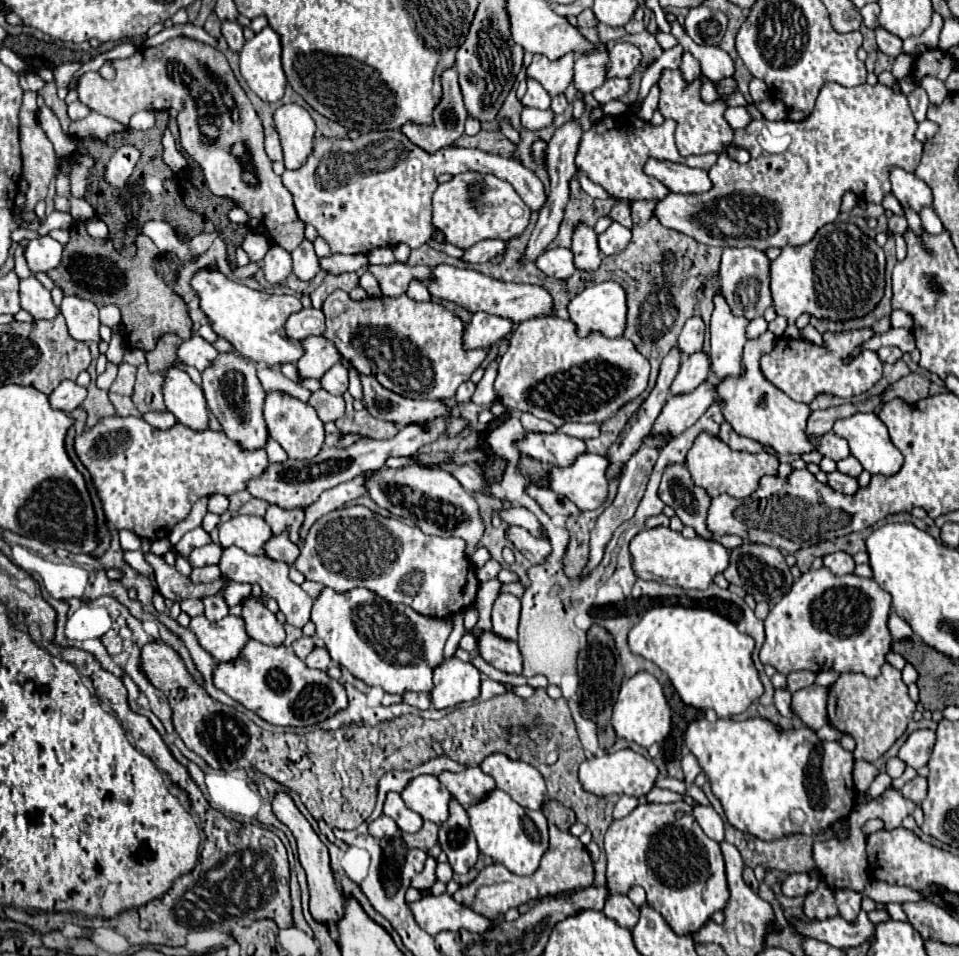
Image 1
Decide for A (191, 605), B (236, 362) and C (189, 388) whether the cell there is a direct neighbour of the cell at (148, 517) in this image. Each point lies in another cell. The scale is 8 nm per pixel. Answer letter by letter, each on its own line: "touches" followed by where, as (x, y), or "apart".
A: apart
B: touches (239, 443)
C: touches (191, 427)

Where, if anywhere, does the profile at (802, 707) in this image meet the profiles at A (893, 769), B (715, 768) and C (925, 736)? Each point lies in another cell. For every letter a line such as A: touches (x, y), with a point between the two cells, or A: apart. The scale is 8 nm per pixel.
A: apart
B: touches (808, 726)
C: apart

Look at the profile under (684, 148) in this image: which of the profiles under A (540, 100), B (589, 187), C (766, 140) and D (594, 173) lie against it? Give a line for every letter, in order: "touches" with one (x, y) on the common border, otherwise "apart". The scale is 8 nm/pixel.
A: apart
B: apart
C: touches (740, 146)
D: touches (676, 144)

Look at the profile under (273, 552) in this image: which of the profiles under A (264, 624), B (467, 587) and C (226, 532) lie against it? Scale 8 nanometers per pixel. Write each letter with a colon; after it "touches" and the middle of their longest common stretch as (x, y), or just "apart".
A: apart
B: touches (297, 557)
C: touches (264, 544)

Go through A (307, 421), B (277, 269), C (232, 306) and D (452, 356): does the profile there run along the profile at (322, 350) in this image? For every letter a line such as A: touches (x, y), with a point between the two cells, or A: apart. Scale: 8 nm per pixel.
A: apart
B: apart
C: touches (303, 351)
D: touches (333, 345)

